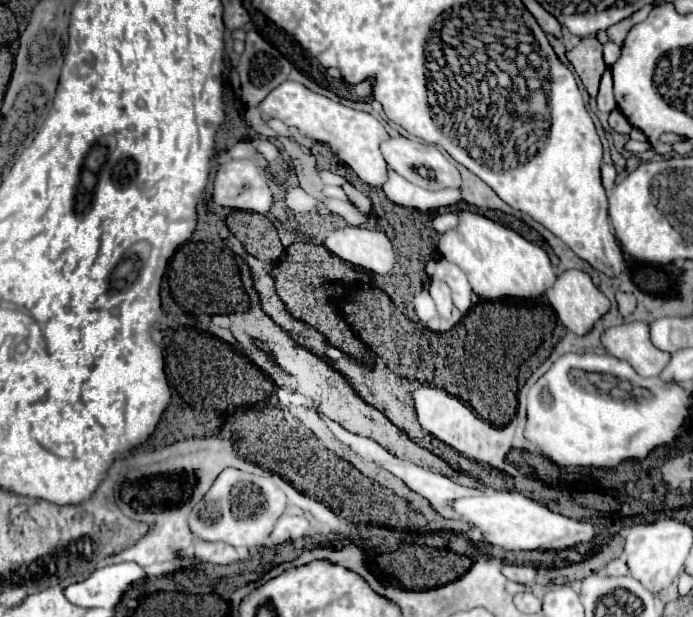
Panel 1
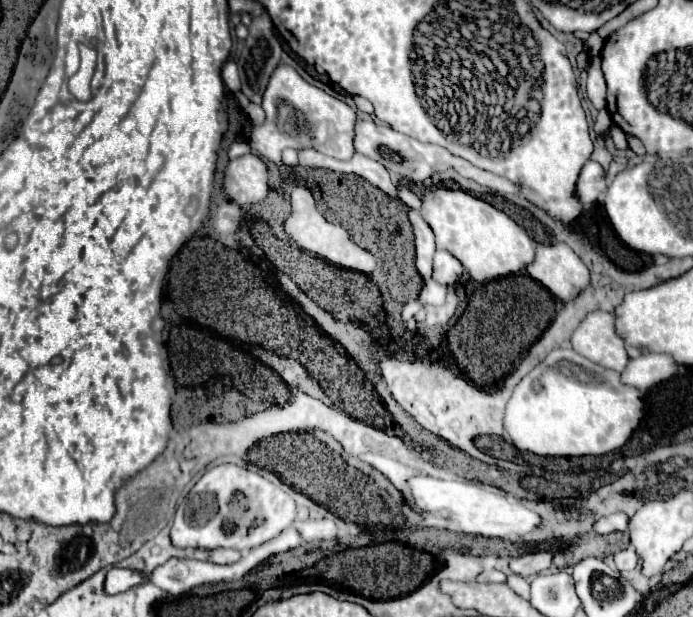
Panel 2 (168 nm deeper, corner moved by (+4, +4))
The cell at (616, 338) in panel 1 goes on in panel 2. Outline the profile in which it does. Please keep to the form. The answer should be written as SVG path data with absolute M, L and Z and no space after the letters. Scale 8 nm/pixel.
M590 311L570 337L572 349L604 369L622 371L626 367L624 341L614 333L614 317L606 311Z

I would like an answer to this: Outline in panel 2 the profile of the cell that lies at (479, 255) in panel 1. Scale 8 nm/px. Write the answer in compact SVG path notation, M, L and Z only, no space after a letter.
M444 187L428 189L420 203L420 215L432 227L436 247L446 249L460 259L474 281L488 281L508 273L518 273L534 259L536 243L528 237L528 233L504 211L470 195L468 191Z

